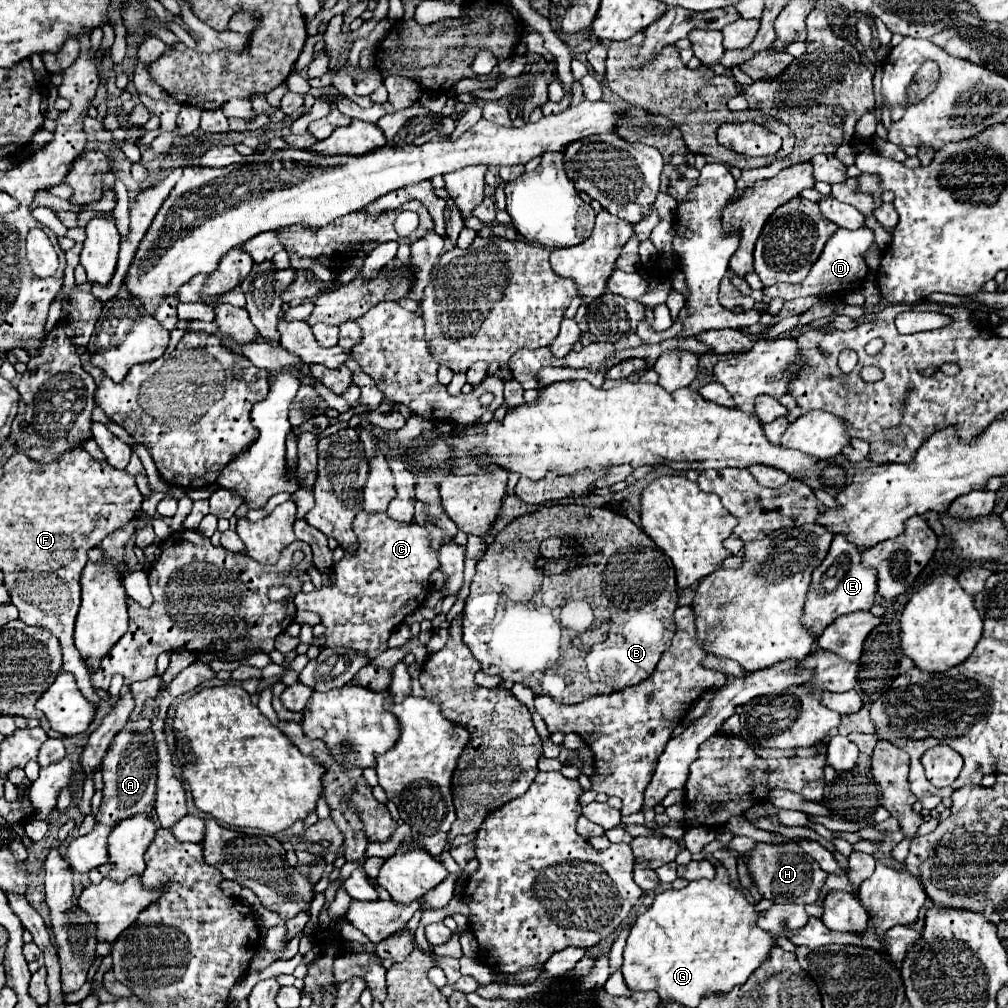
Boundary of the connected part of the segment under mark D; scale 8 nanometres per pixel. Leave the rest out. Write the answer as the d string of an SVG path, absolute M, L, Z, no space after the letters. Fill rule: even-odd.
M862 226L858 230L846 230L846 228L838 228L830 240L826 242L822 256L818 258L818 262L814 264L814 268L810 270L810 274L806 276L804 282L800 284L774 284L770 288L764 288L764 294L770 298L782 298L782 300L792 300L798 296L842 296L844 292L856 290L864 284L868 266L864 262L864 252L870 248L870 244L874 242L874 230Z

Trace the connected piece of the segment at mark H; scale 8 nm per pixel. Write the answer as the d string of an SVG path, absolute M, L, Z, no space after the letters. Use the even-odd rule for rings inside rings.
M758 842L750 852L746 852L748 856L748 870L752 880L758 886L758 892L774 902L782 902L786 904L788 900L792 900L794 904L810 904L818 900L818 892L824 886L826 880L826 872L822 872L822 868L818 864L814 864L814 860L810 860L810 856L806 852L802 852L802 848L794 842L780 842L780 844L762 844Z

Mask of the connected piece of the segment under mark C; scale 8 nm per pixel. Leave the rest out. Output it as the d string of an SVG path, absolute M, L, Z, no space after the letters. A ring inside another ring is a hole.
M360 510L360 512L356 514L356 518L354 518L352 528L354 528L354 534L356 534L356 538L358 538L358 548L352 550L352 552L346 552L344 558L334 564L334 568L332 568L334 582L328 584L328 586L316 588L316 590L310 592L310 594L298 594L298 596L294 598L294 602L296 602L296 608L298 608L298 610L310 610L310 612L320 614L322 624L324 624L324 628L326 628L326 632L324 632L324 640L326 640L324 648L350 648L350 650L354 650L354 652L358 652L358 654L362 654L362 656L376 658L378 654L382 654L382 652L388 648L388 646L386 646L388 636L404 622L404 618L406 618L408 614L416 612L416 610L424 604L424 600L426 600L426 596L428 596L428 590L430 590L430 574L440 568L440 560L438 560L438 550L432 550L432 546L430 546L430 532L428 532L428 528L426 528L426 526L420 526L420 524L416 524L416 522L396 522L396 520L392 520L386 512L364 512L364 510Z

